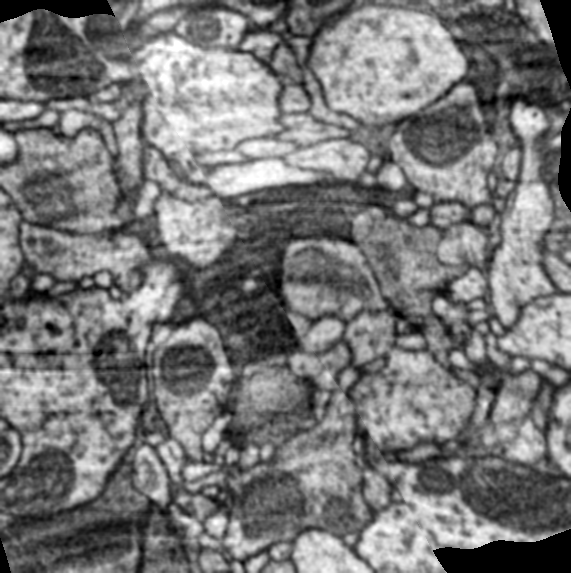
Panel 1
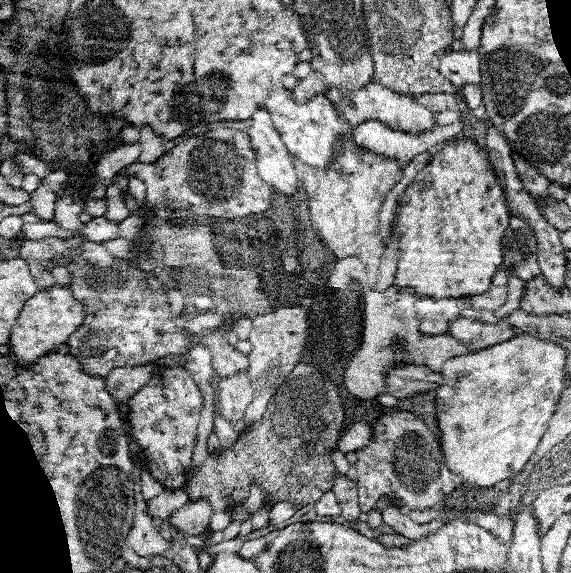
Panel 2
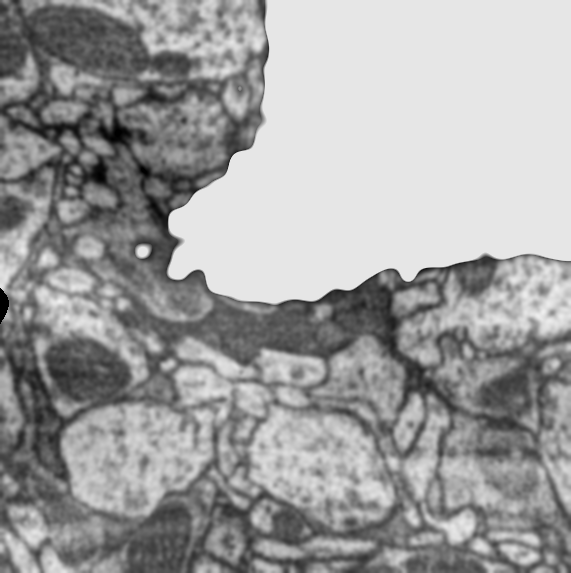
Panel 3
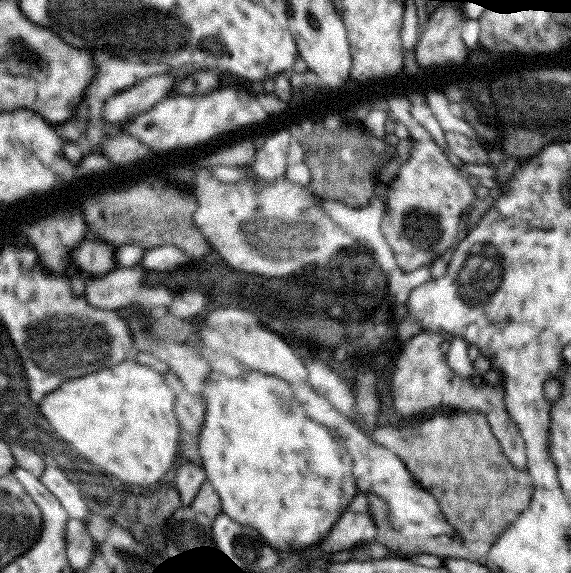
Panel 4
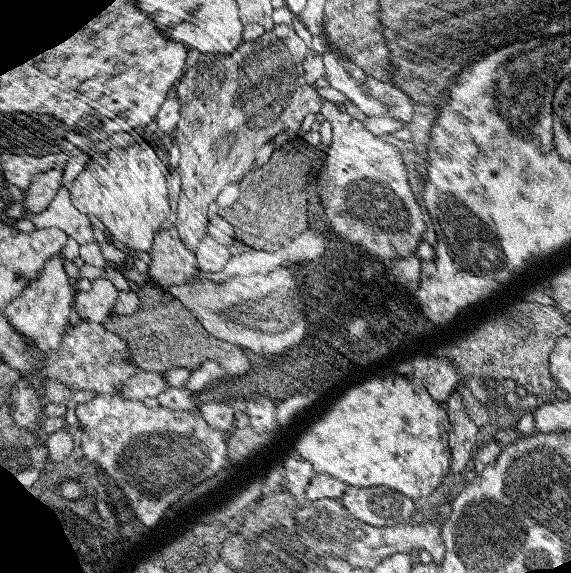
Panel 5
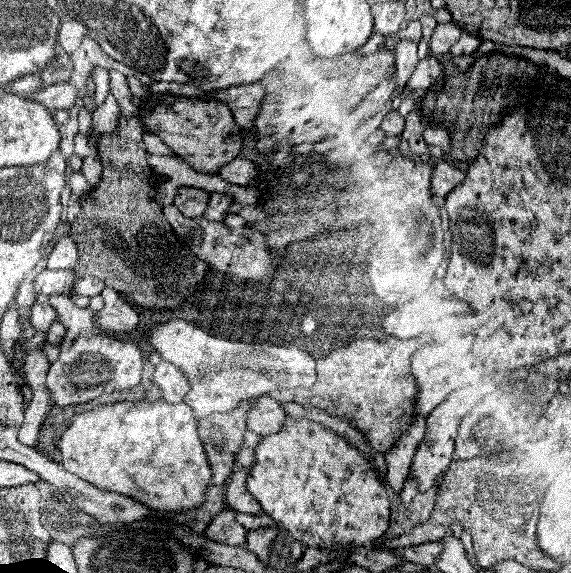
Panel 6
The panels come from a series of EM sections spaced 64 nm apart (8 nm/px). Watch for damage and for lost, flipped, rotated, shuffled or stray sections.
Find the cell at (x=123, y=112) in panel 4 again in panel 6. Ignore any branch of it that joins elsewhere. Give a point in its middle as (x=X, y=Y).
(x=59, y=97)

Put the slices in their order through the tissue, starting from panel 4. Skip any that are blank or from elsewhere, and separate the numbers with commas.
4, 5, 1, 3, 2, 6

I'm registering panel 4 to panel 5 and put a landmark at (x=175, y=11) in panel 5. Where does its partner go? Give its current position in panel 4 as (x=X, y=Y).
(x=304, y=12)

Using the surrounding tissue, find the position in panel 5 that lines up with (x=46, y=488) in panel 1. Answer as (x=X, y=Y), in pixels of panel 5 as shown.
(x=515, y=72)

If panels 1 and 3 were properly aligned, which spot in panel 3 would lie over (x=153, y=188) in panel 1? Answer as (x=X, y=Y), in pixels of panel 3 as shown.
(x=399, y=428)

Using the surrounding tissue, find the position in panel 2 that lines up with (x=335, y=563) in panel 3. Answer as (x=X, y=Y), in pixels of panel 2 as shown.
(x=529, y=188)

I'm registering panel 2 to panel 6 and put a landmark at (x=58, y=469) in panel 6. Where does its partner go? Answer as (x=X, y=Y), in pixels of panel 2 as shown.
(x=521, y=476)

